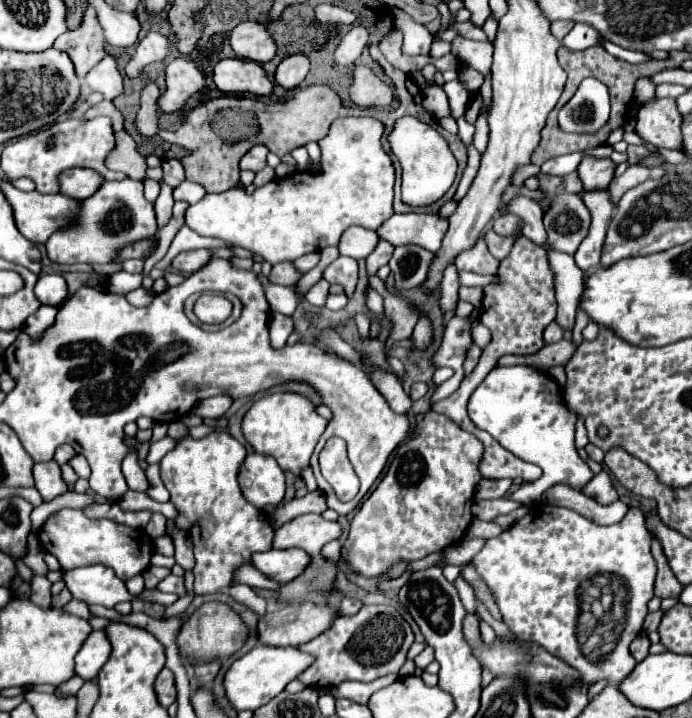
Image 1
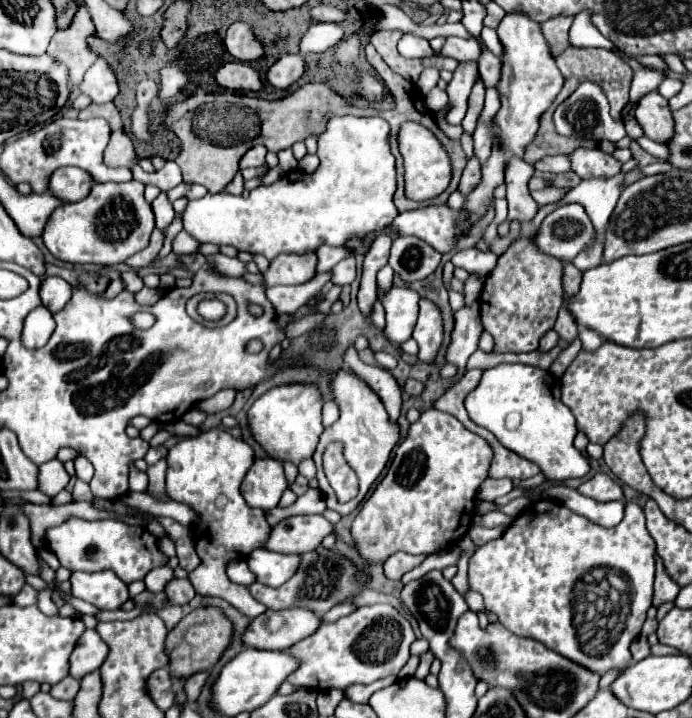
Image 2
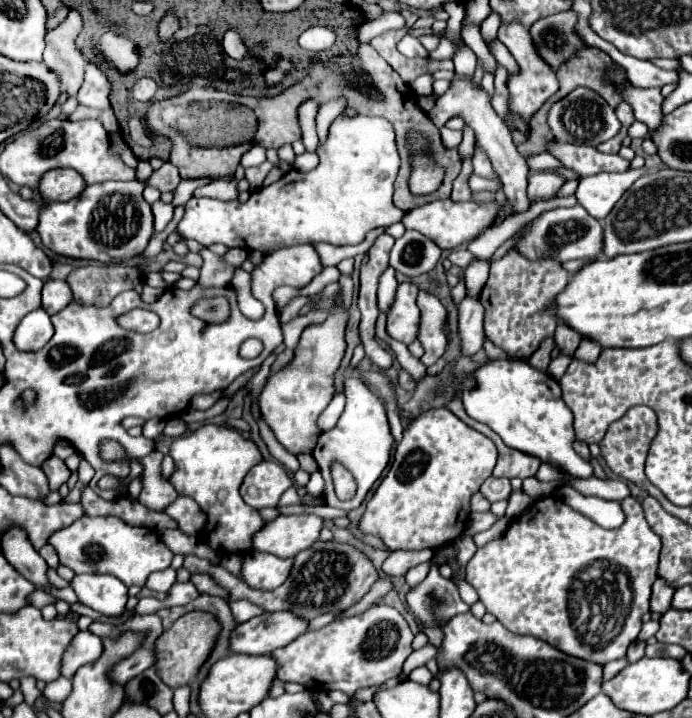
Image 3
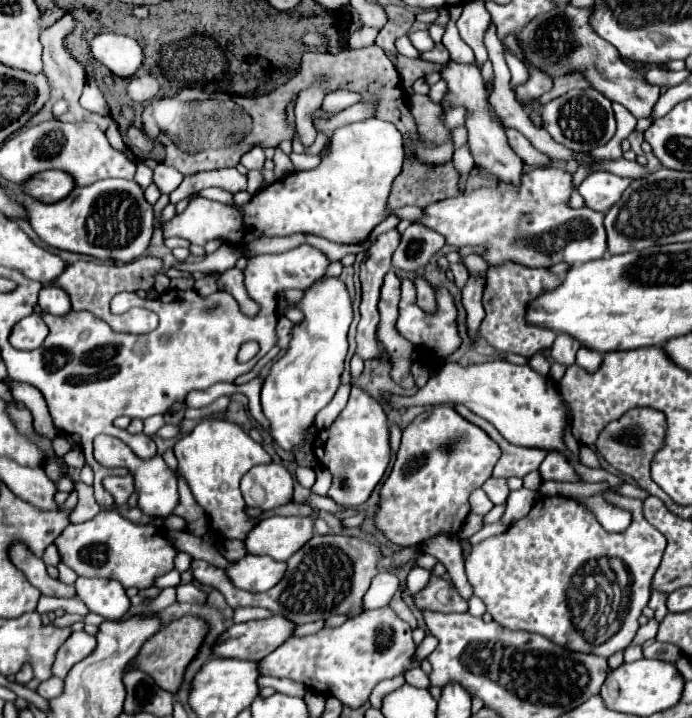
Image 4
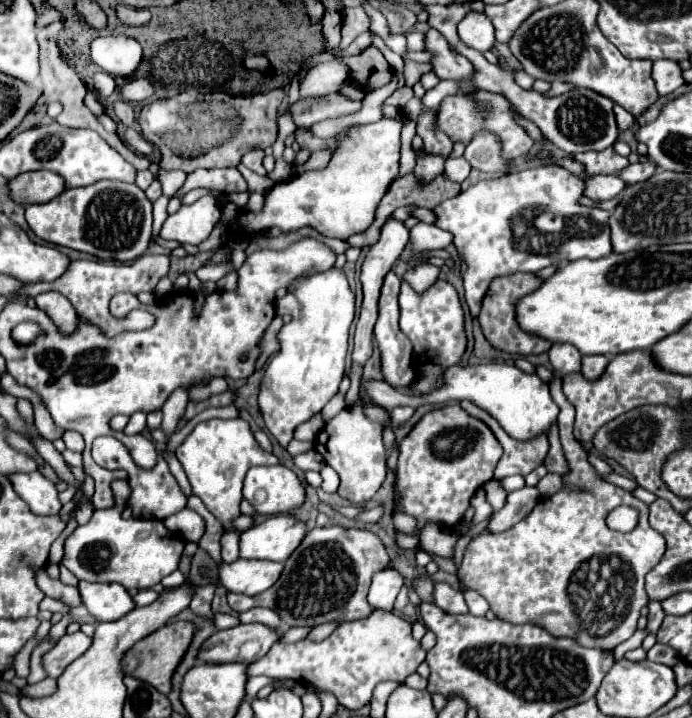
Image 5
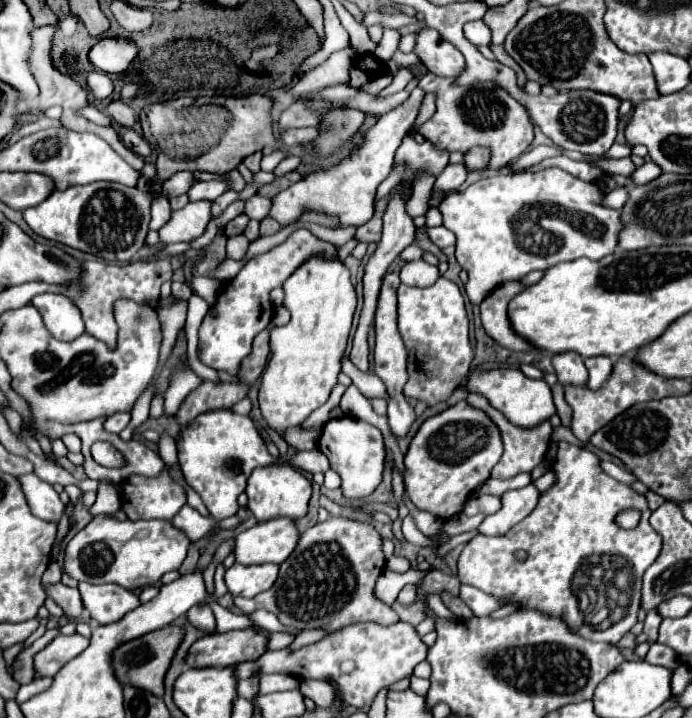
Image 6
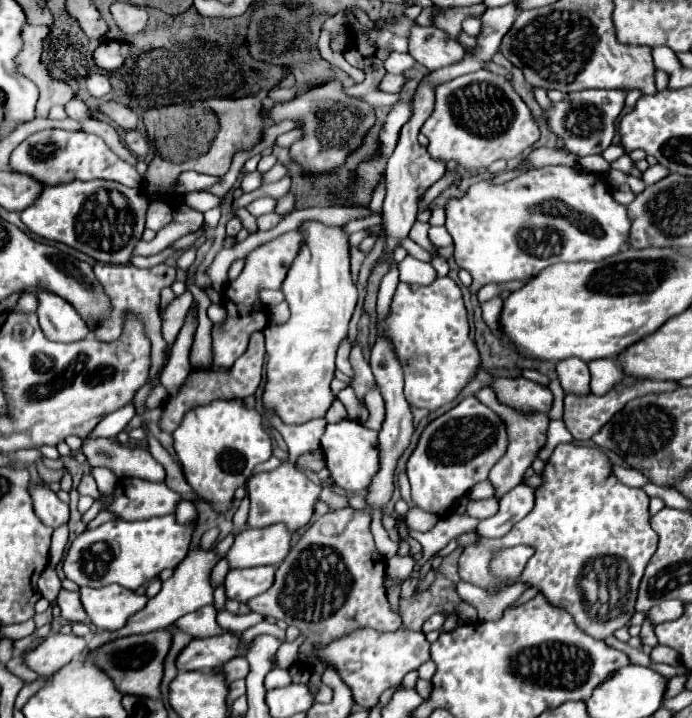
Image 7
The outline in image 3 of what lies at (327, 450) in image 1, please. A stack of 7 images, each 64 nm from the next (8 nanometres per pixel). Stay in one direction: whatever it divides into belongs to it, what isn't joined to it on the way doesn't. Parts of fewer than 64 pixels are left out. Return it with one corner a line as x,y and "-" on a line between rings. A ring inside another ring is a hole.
332,464
332,478
334,478
334,488
340,500
348,500
354,496
356,484
352,474
346,468
342,468
340,464

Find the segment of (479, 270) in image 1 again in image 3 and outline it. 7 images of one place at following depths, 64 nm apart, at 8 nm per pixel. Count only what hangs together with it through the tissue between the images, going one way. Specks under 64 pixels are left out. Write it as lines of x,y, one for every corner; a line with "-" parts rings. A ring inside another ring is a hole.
456,248
456,250
452,250
452,252
450,252
448,260
450,260
454,266
466,268
466,266
468,266
468,262
472,262
472,260
474,260
474,256
472,256
466,248

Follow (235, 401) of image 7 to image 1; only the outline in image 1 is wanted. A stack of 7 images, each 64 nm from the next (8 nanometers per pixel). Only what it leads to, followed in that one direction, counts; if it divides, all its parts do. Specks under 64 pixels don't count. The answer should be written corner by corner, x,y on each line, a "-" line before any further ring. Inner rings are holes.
210,432
200,440
182,438
176,448
162,458
160,468
162,482
170,492
170,502
180,510
176,524
188,530
194,542
194,594
228,594
262,616
266,612
266,600
258,598
248,586
232,586
234,570
240,564
248,564
254,552
270,550
274,536
266,514
248,504
240,492
238,474
244,458
244,444
234,440
228,432

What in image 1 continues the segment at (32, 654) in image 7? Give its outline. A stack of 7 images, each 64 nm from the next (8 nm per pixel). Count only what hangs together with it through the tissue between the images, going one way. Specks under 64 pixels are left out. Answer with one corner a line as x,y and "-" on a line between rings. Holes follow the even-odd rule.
94,630
86,640
84,646
78,650
76,654
76,674
84,680
92,680
100,668
106,664
108,656
112,652
112,646
108,642
108,638
104,636
102,630

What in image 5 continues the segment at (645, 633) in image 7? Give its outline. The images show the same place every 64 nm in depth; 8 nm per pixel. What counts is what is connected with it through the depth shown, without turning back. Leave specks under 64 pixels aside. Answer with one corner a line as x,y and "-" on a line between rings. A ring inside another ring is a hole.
650,602
650,604
648,604
648,610
650,610
650,612
648,612
648,626
646,626
646,630
648,630
650,634
656,634
666,614
664,614
660,602

